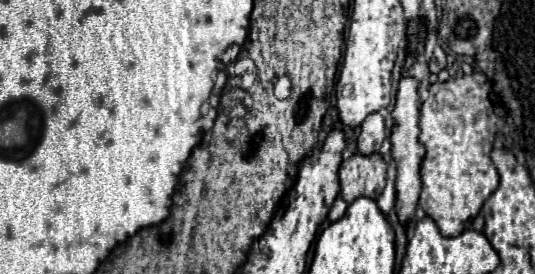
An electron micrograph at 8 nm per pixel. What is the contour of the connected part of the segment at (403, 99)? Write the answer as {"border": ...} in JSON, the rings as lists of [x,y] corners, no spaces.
{"border":[[[402,78],[396,94],[396,106],[394,106],[394,128],[392,128],[392,154],[398,160],[398,176],[396,176],[396,212],[402,224],[408,224],[408,220],[414,216],[418,196],[420,196],[420,162],[424,158],[424,146],[418,142],[418,92],[414,78]]]}

